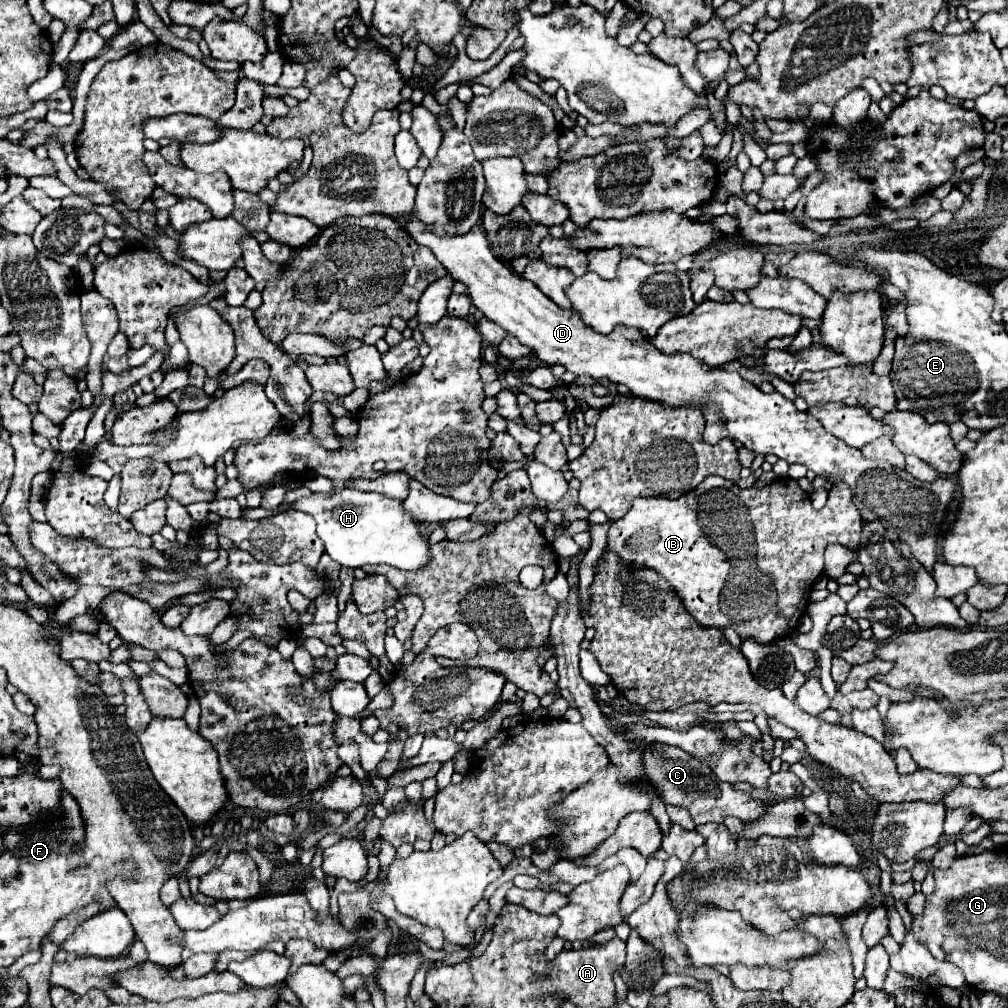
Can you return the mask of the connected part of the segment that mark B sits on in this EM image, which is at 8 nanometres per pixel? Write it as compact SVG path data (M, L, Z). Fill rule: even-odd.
M707 477L699 487L695 487L693 491L689 491L689 495L681 495L681 499L635 499L633 507L625 513L625 517L613 521L611 529L609 529L609 551L619 553L619 557L625 563L641 563L647 565L649 569L655 569L657 573L665 575L665 579L669 579L669 583L677 589L677 593L681 595L685 609L703 625L703 627L715 627L715 629L727 629L733 627L741 639L759 639L759 643L771 643L779 637L789 637L795 633L797 623L801 613L805 613L807 603L809 603L809 587L813 585L813 581L823 573L823 551L829 543L841 543L849 549L857 549L859 547L859 529L861 527L861 515L857 511L857 507L853 505L851 499L851 489L847 483L837 483L837 495L829 493L829 499L825 503L825 507L821 511L815 511L811 505L809 495L797 485L797 481L793 479L781 479L775 481L771 485L765 485L761 489L739 489L737 483L723 479L723 477Z

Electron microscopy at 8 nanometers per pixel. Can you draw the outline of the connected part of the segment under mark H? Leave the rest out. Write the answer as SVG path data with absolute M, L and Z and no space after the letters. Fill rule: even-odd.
M345 489L333 497L313 493L311 497L295 501L293 507L315 517L317 535L325 543L327 555L343 567L355 569L367 563L383 563L405 571L417 571L433 561L429 551L429 535L419 531L421 521L413 519L413 515L403 509L401 501L377 493Z

